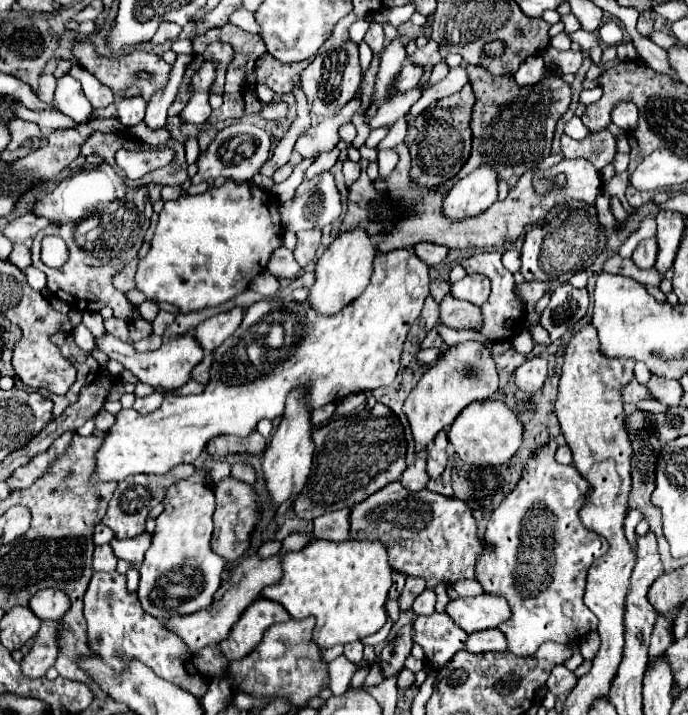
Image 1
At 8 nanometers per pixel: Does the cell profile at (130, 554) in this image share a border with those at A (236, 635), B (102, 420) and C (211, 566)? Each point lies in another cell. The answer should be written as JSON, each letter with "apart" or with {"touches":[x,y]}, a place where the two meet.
{"A":"apart","B":"apart","C":{"touches":[146,550]}}

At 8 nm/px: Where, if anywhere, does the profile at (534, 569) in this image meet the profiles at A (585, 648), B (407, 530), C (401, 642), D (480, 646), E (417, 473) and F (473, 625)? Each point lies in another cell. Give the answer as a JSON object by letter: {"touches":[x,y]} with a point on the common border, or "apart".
{"A":{"touches":[585,635]},"B":{"touches":[478,557]},"C":"apart","D":{"touches":[505,638]},"E":"apart","F":{"touches":[506,601]}}

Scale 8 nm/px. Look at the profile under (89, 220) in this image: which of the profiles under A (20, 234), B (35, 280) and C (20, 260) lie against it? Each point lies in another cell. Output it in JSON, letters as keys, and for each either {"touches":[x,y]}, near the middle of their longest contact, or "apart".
{"A":{"touches":[44,228]},"B":{"touches":[41,271]},"C":{"touches":[31,254]}}

